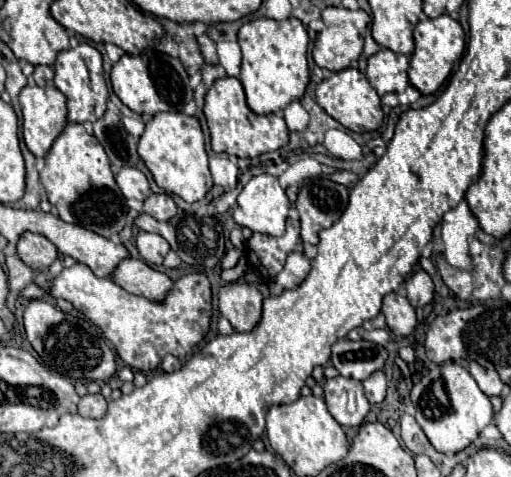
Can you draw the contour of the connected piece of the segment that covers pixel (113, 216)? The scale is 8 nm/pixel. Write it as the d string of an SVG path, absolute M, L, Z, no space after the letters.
M67 121L61 135L53 141L51 149L47 151L45 165L39 177L41 185L47 191L49 203L57 209L63 221L81 225L115 243L119 241L119 233L125 227L125 197L115 183L105 149L101 149L97 137L89 135L83 125Z

